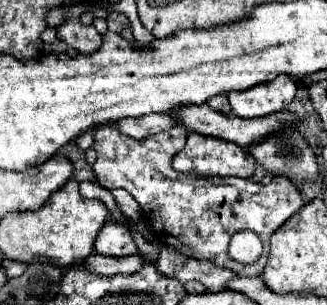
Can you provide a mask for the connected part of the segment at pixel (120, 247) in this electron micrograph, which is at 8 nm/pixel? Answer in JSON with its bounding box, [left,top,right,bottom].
[95,221,137,257]

